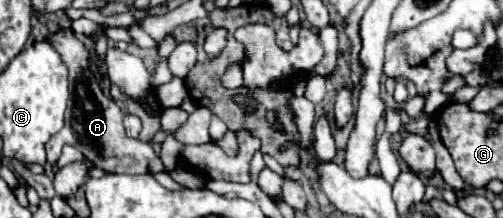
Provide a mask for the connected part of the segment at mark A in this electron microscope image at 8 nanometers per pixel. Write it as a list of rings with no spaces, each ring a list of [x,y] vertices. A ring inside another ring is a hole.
[[[72,29],[56,31],[50,39],[50,43],[56,47],[56,51],[62,55],[66,67],[68,67],[68,81],[70,81],[70,99],[66,109],[66,125],[60,133],[56,133],[48,145],[48,163],[56,163],[60,157],[60,151],[64,145],[78,147],[84,157],[98,169],[104,169],[106,173],[164,173],[164,165],[150,143],[140,143],[136,139],[130,139],[124,133],[122,125],[122,111],[120,107],[102,93],[100,79],[96,77],[96,71],[92,67],[90,55],[86,53],[84,45],[76,39]]]

